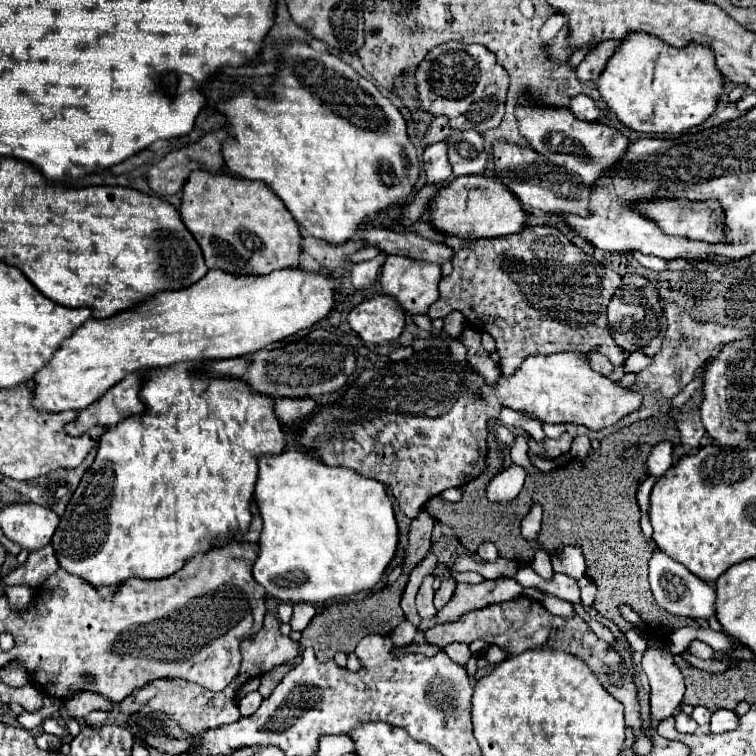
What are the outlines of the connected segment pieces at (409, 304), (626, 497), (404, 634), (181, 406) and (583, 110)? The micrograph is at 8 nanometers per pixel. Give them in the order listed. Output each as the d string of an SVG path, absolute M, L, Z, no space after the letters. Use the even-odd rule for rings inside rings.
M388 256L382 272L380 272L380 288L384 294L392 296L398 306L408 314L426 314L428 308L438 300L438 282L440 282L440 266L430 262L408 260L402 256Z
M654 416L654 418L648 418L648 420L642 420L642 422L636 422L632 426L626 426L624 430L618 430L618 432L612 432L608 436L604 436L600 440L602 448L600 452L590 452L590 456L580 462L580 460L570 460L568 464L564 466L558 466L554 470L545 470L543 463L552 463L551 461L538 458L538 456L529 455L530 463L542 472L542 476L538 478L526 478L524 482L524 488L522 492L510 502L510 504L494 504L494 502L488 502L486 500L486 486L488 482L492 480L492 476L498 472L500 468L500 462L502 462L502 456L500 456L500 448L496 446L494 442L494 436L490 434L488 436L488 454L486 454L486 468L484 472L474 478L472 482L468 482L462 490L462 500L460 502L448 502L448 500L442 500L440 496L434 496L428 504L426 504L426 510L442 524L450 526L456 534L456 538L460 540L460 544L468 550L468 552L476 552L478 544L482 542L494 542L498 546L498 552L500 552L500 558L506 558L506 560L512 560L520 566L530 566L532 560L534 560L534 552L538 548L546 550L548 554L556 554L556 550L560 546L580 546L582 552L584 552L584 558L586 558L586 576L594 580L594 584L598 586L598 594L596 594L596 600L594 600L594 608L614 620L624 632L630 630L630 622L622 618L622 612L620 612L620 606L626 604L630 606L638 616L640 616L640 622L642 622L642 628L646 630L646 636L650 638L658 638L662 642L670 642L670 636L674 630L678 628L684 628L684 626L698 626L696 620L692 618L676 618L664 610L660 610L660 606L656 606L654 598L652 598L652 592L650 592L650 586L648 586L648 558L652 558L652 546L650 542L644 538L644 534L640 534L640 508L636 504L636 490L640 486L640 482L644 482L648 478L648 472L646 472L646 458L648 454L652 452L652 448L664 440L664 436L672 436L674 430L676 430L676 420L672 416ZM616 436L636 436L636 440L632 440L630 444L642 444L642 452L636 456L636 458L628 458L628 460L622 460L620 456L620 448L626 448L626 446L616 446ZM534 504L540 504L542 510L544 510L544 516L542 516L542 528L536 536L536 540L524 540L522 534L520 534L520 522L522 518L530 512L530 508Z
M404 620L404 622L400 622L398 628L390 634L390 640L392 640L394 646L406 646L406 644L412 644L414 634L416 634L416 628L414 628L408 620Z
M184 362L184 364L176 364L176 366L168 366L168 368L156 368L148 374L148 380L144 382L144 388L140 392L140 398L146 406L146 414L120 420L116 426L108 428L108 432L100 438L96 460L90 466L90 470L84 474L76 492L72 494L72 500L66 506L66 512L60 520L60 526L56 528L56 534L52 536L52 546L56 552L58 566L62 570L66 570L68 574L82 578L84 582L88 582L94 588L120 586L130 578L140 578L140 580L168 578L170 574L176 574L178 570L182 570L182 566L190 558L194 558L196 554L206 554L214 548L222 548L228 542L232 542L230 540L232 536L248 532L248 526L252 522L250 502L252 502L254 484L258 478L258 458L266 456L266 454L282 454L284 444L286 444L282 426L280 426L278 418L274 416L274 400L268 396L262 396L262 394L254 394L240 380L200 378L200 374L196 378L196 374L192 374L194 368L196 368L196 364Z
M584 94L572 96L572 102L570 102L568 110L572 110L572 114L574 114L576 118L588 120L588 122L594 122L594 120L598 120L598 118L602 116L600 110L594 106L592 98L590 98L590 96L584 96Z

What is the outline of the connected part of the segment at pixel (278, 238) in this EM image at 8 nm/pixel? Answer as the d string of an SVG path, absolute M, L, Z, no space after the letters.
M200 170L192 172L184 184L180 216L198 240L210 270L236 276L266 276L274 270L298 268L300 264L300 226L264 182Z

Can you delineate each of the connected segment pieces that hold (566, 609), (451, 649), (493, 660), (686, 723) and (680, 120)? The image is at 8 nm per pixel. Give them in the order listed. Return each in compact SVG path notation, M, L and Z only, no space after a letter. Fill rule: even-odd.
M550 594L544 598L542 606L544 606L548 612L552 612L552 614L556 614L556 616L562 616L562 618L574 618L574 616L576 616L572 604L568 604L568 602L564 602L564 600L556 598L556 596L550 596Z
M448 644L446 648L444 648L444 652L446 654L452 654L452 660L456 662L456 664L460 664L460 666L466 666L466 662L470 660L470 650L468 650L468 644Z
M490 645L485 653L486 659L491 664L497 664L503 661L507 654L506 650L498 646Z
M678 714L678 716L676 716L676 730L678 730L678 732L694 734L696 728L698 728L698 724L696 724L696 720L694 720L692 716L688 716L688 714Z
M632 32L606 62L598 92L608 110L628 128L646 134L678 134L702 124L714 112L722 82L710 46L688 42L684 48L672 48L654 36Z

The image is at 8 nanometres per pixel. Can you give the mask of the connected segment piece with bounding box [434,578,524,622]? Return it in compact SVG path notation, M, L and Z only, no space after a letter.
M514 578L484 580L480 584L458 584L450 602L434 616L436 622L452 622L470 610L480 610L490 604L508 602L522 594L522 584Z

